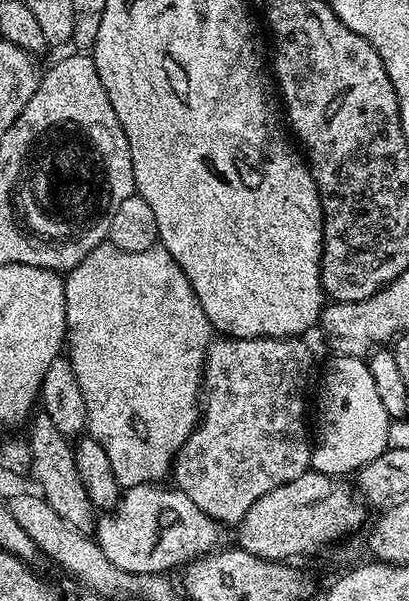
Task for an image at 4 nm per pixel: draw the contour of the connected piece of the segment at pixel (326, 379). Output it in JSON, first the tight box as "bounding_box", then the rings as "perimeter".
{"bounding_box":[311,354,391,475],"perimeter":[[[342,354],[330,359],[321,374],[321,387],[317,390],[317,434],[315,430],[315,441],[311,446],[311,466],[318,474],[352,475],[371,464],[371,460],[379,457],[390,445],[391,420],[387,416],[387,408],[383,408],[383,400],[379,400],[379,391],[375,388],[375,379],[371,377],[368,361]]]}

